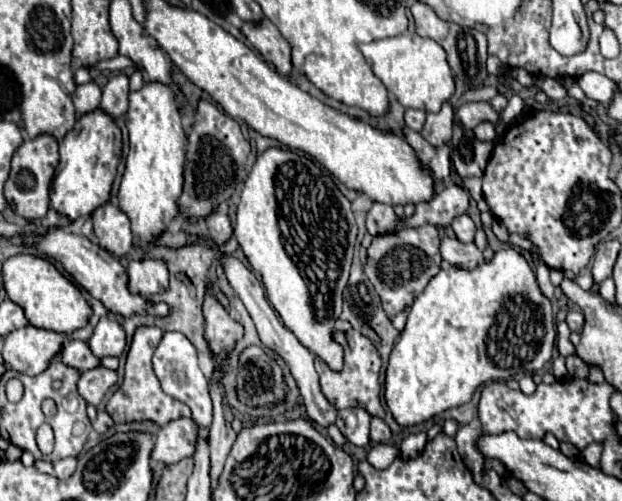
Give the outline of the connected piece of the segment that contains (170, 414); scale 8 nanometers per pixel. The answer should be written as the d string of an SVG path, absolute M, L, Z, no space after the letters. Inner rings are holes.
M139 326L135 330L135 336L133 336L133 342L129 346L129 352L127 352L127 362L125 362L125 378L123 378L123 384L119 386L119 390L109 398L105 410L107 414L113 418L113 422L141 422L141 420L149 420L149 422L155 422L159 426L167 424L169 420L175 420L175 418L183 418L183 416L191 416L191 410L177 402L175 398L167 396L161 386L159 386L159 380L153 372L153 364L151 364L151 356L161 340L163 332L157 328L157 326Z

